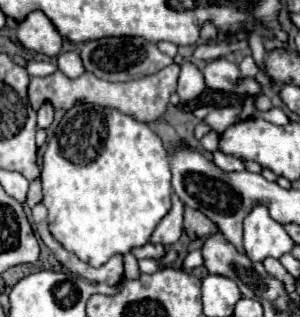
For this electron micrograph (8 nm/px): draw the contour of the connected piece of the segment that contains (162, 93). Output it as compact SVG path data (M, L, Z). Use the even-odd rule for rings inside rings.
M170 64L168 68L162 68L160 72L156 72L152 76L144 76L140 80L130 80L130 82L100 80L100 78L92 76L92 72L84 72L78 78L68 78L62 72L54 72L46 78L32 78L30 86L28 86L28 96L30 96L30 104L36 110L40 108L40 104L44 100L50 100L54 108L62 108L62 110L70 110L72 106L76 106L80 102L90 102L90 104L98 104L98 106L116 108L118 112L124 112L136 120L150 122L150 120L156 120L164 114L166 104L170 100L170 94L176 90L178 74L180 74L178 64Z

